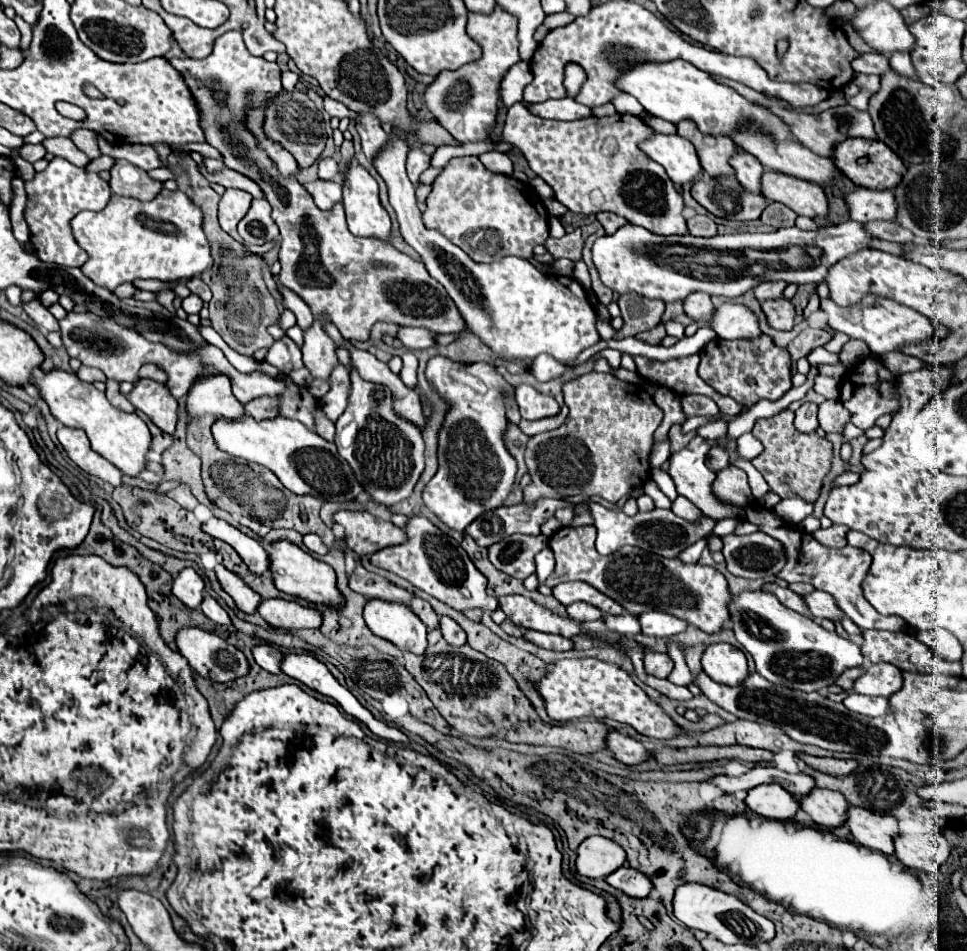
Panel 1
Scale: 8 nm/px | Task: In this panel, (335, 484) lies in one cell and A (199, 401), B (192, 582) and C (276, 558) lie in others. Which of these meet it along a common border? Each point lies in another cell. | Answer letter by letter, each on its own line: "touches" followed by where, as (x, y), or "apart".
A: touches (231, 420)
B: apart
C: apart

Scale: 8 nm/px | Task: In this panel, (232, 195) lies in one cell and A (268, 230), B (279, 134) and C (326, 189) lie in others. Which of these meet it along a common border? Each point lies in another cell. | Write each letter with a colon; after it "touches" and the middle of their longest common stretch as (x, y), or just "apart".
A: touches (240, 220)
B: apart
C: apart

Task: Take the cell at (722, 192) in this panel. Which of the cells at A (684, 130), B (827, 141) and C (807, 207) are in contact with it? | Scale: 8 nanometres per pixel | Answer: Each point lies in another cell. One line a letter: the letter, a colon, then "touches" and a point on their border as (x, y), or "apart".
A: touches (720, 175)
B: apart
C: touches (764, 196)

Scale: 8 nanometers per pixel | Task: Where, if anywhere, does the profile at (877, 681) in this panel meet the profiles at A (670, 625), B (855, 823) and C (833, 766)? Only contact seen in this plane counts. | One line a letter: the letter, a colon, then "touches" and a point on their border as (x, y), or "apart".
A: apart
B: apart
C: apart

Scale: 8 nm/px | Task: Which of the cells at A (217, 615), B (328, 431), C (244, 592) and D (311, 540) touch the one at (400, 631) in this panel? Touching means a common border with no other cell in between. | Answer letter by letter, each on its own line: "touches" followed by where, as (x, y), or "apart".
A: apart
B: apart
C: apart
D: apart

